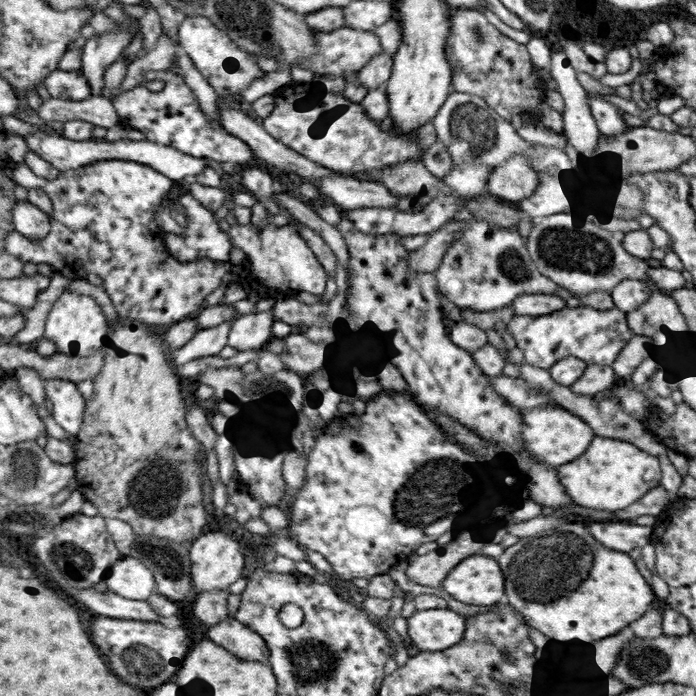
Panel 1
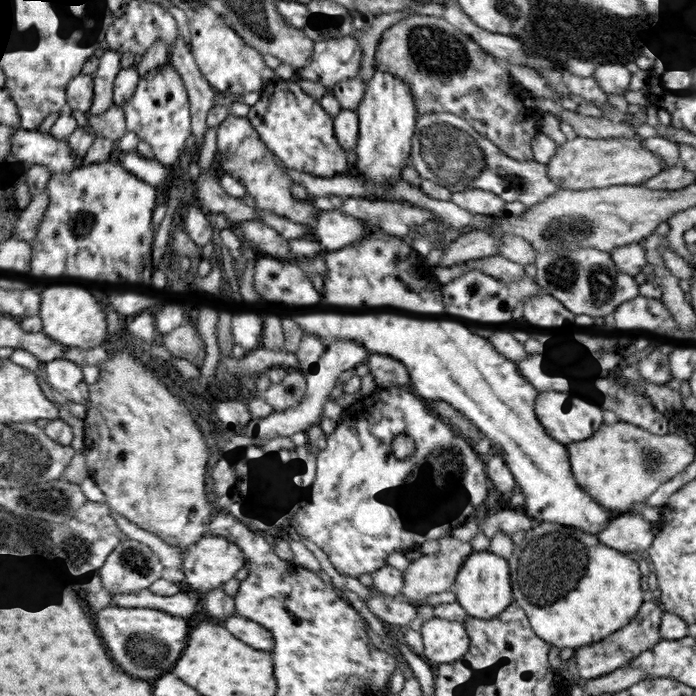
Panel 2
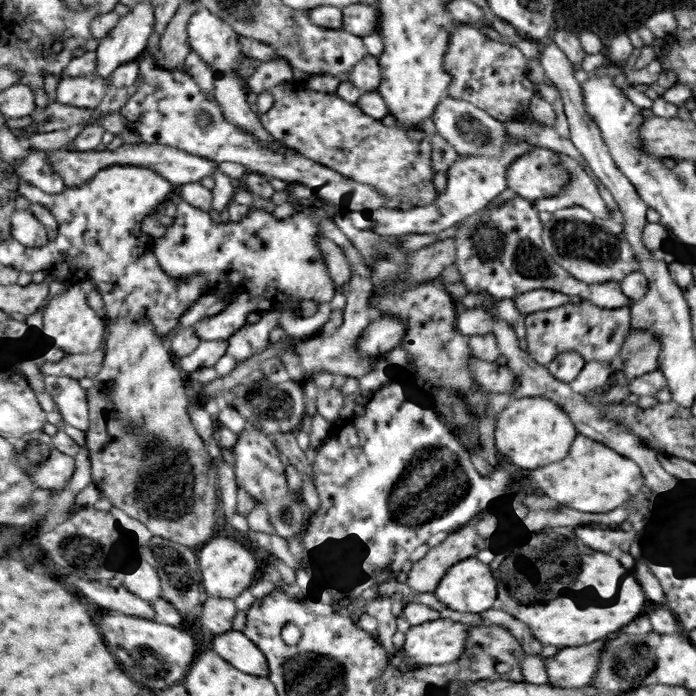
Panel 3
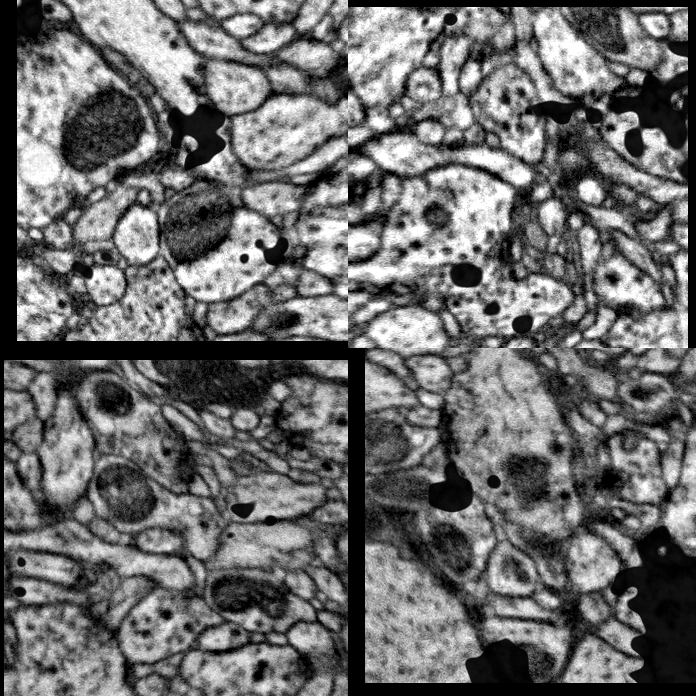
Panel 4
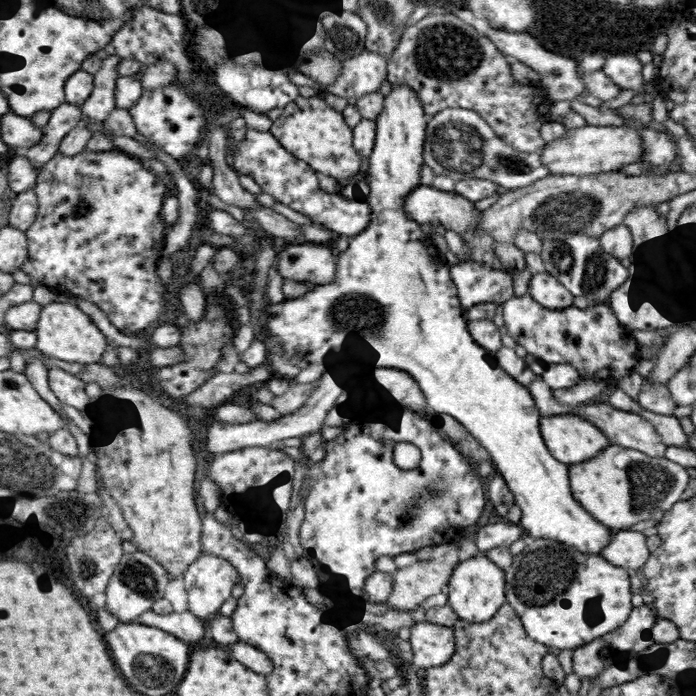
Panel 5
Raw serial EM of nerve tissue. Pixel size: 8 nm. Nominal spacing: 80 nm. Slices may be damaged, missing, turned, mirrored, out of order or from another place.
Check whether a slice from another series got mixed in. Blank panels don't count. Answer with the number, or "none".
none

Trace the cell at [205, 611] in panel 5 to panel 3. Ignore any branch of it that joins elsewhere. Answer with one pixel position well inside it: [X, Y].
[227, 568]

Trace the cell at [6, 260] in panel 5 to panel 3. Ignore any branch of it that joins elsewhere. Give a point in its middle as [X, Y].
[25, 228]

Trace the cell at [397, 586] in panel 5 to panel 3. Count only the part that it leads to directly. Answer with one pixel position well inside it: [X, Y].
[424, 576]

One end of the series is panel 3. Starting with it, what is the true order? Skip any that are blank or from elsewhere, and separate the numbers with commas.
3, 1, 4, 2, 5

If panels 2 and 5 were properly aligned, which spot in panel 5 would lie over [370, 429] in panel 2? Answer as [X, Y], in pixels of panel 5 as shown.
[371, 435]

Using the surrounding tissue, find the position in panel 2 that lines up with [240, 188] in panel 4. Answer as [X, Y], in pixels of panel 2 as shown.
[590, 522]

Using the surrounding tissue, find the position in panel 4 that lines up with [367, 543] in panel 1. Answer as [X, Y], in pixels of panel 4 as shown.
[40, 188]

